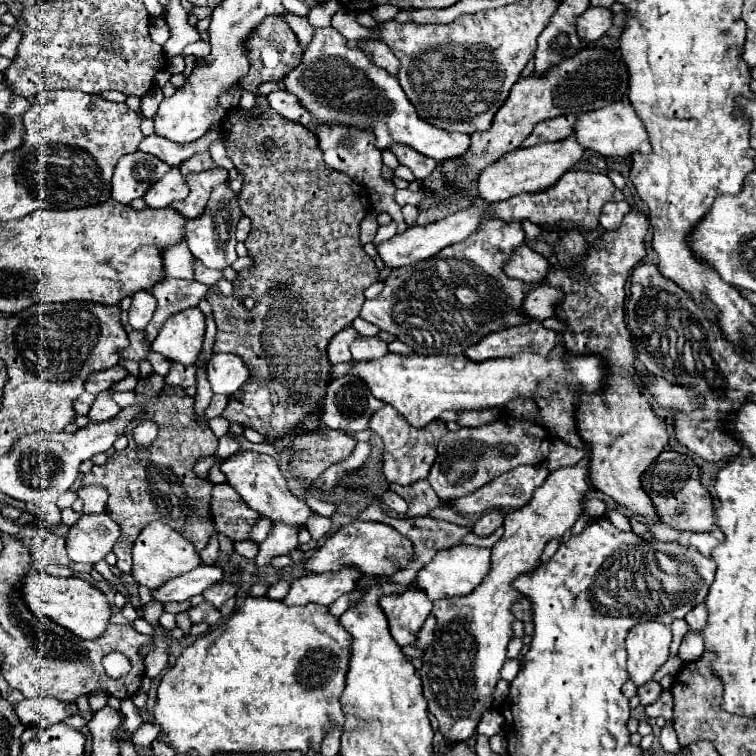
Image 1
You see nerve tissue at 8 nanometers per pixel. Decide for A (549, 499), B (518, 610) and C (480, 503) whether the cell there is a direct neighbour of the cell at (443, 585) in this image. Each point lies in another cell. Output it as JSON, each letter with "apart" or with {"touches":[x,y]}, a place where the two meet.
{"A":{"touches":[475,588]},"B":"apart","C":"apart"}

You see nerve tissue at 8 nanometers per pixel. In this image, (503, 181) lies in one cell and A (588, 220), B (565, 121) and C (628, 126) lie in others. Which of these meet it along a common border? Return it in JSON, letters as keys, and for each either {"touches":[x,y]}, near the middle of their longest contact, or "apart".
{"A":{"touches":[534,191]},"B":{"touches":[548,141]},"C":{"touches":[579,143]}}

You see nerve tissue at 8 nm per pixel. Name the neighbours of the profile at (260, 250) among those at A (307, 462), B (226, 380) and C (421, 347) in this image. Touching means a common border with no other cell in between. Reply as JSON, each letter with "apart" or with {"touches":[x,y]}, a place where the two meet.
{"A":{"touches":[299,433]},"B":{"touches":[241,359]},"C":{"touches":[361,307]}}

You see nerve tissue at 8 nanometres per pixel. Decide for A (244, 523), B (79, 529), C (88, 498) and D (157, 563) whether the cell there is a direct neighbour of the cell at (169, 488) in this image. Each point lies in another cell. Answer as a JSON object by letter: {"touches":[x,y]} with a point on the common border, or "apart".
{"A":{"touches":[210,508]},"B":{"touches":[117,525]},"C":{"touches":[105,489]},"D":{"touches":[144,527]}}

